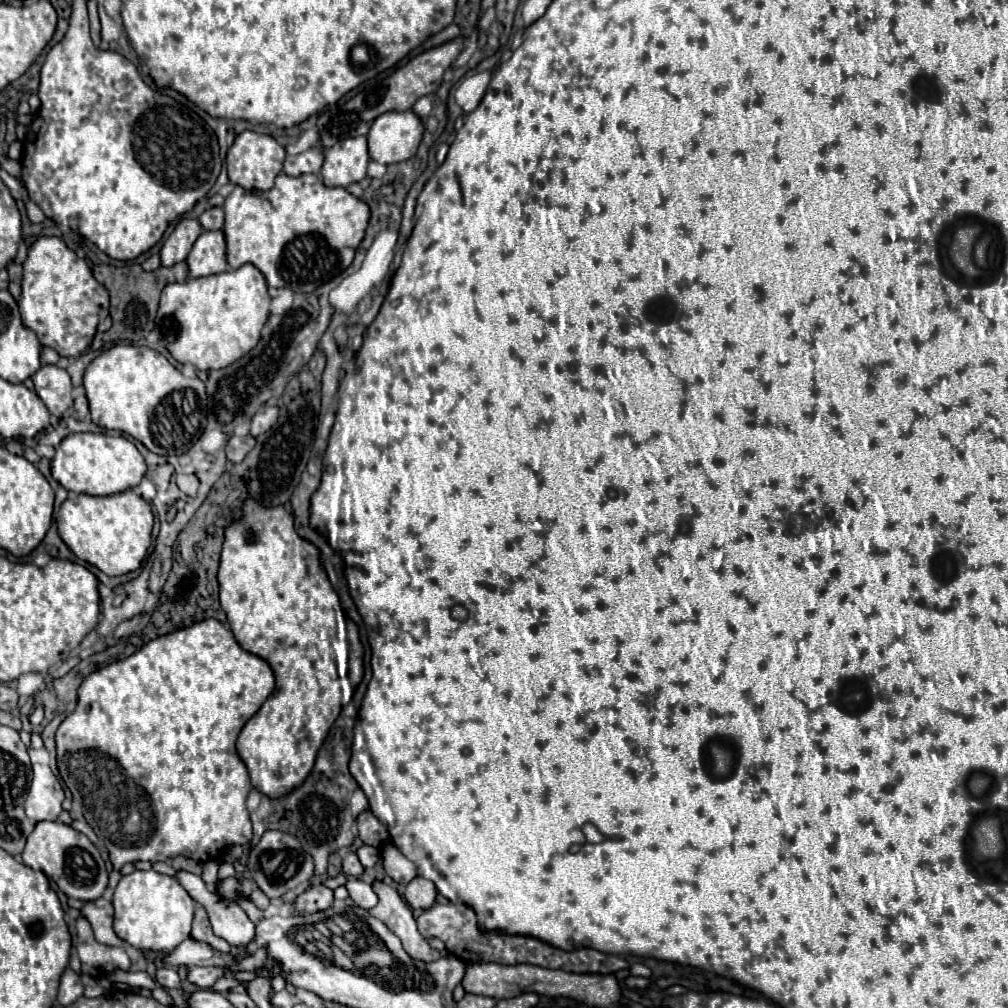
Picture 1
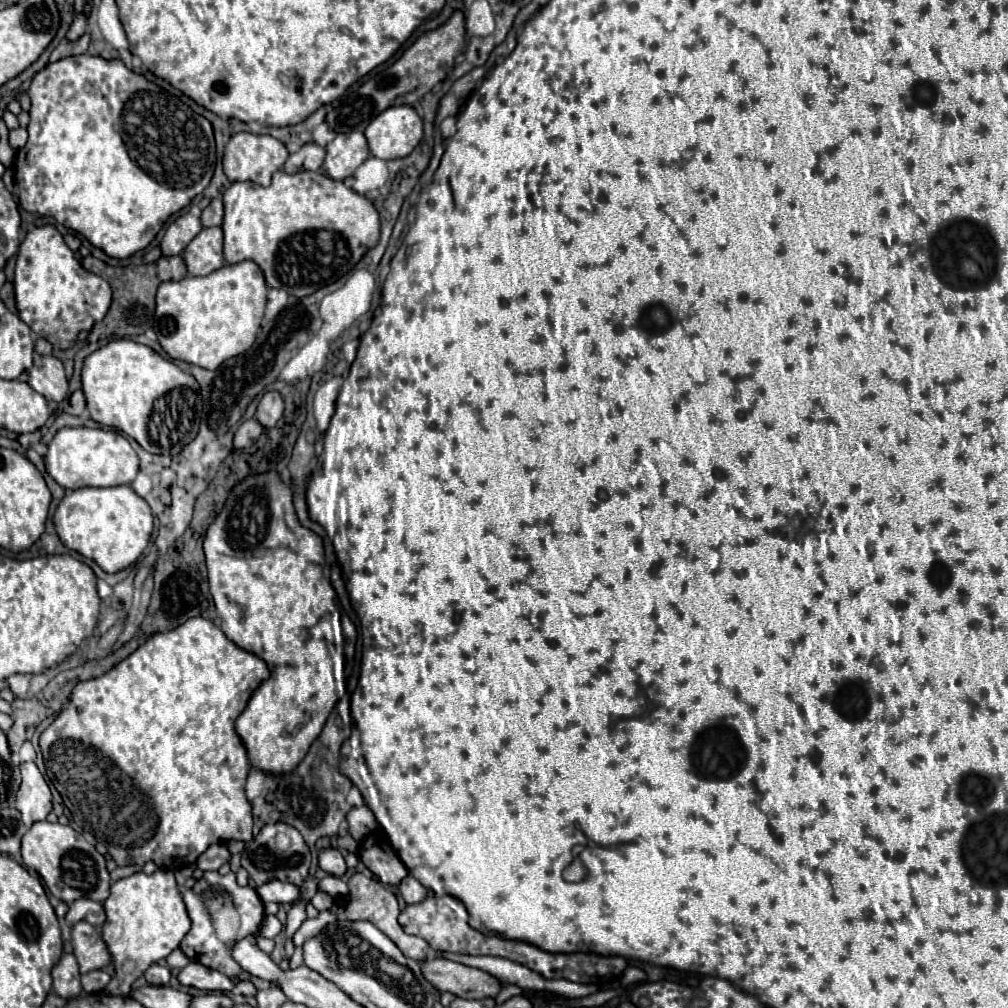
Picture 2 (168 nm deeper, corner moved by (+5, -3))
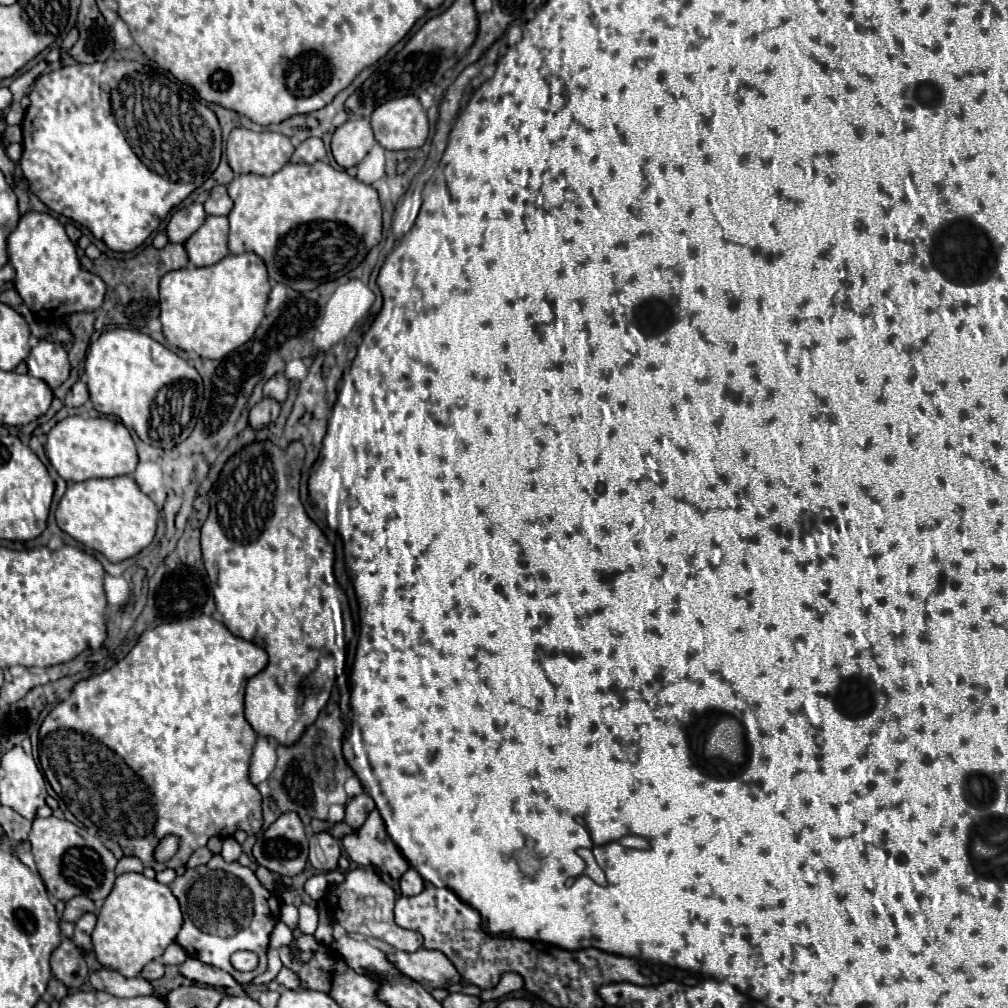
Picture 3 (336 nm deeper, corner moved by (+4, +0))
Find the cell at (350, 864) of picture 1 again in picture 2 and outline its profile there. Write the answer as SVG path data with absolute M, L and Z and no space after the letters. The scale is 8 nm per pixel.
M324 849L318 853L318 861L320 861L320 869L324 869L330 875L342 877L346 873L346 861L342 857L342 853L338 849Z

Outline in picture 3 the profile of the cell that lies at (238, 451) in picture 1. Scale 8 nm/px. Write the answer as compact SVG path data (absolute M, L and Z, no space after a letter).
M263 398L259 404L255 404L249 412L249 424L253 428L263 428L265 424L277 420L279 416L279 410L281 410L281 404L273 398Z

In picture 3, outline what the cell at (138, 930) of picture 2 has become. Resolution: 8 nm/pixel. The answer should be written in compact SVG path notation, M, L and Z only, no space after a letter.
M121 874L97 914L97 926L91 936L93 952L103 968L133 978L139 976L145 964L161 958L165 948L175 942L181 924L183 914L169 886L149 880L143 874Z

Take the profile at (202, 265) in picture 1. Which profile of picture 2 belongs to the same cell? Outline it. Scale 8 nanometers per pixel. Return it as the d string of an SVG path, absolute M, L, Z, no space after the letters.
M208 227L202 229L190 245L184 249L182 259L188 267L188 275L210 275L224 265L222 257L222 229Z

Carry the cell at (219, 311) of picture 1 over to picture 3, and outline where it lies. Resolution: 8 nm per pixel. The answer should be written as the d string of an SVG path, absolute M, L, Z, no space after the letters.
M243 252L243 254L229 254L217 264L211 266L185 266L181 270L167 272L161 278L161 324L163 324L163 334L169 344L187 350L187 352L197 352L201 358L211 358L219 360L233 352L235 348L243 346L257 330L265 316L265 304L271 292L271 284L267 278L267 268L259 256L253 252Z

